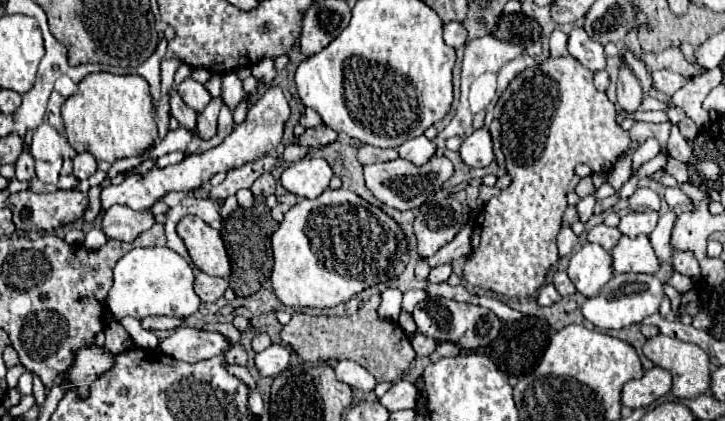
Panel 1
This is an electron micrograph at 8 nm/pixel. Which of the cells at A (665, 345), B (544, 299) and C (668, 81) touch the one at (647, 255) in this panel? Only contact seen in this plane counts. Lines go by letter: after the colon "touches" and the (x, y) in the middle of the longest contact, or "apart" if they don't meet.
A: apart
B: apart
C: apart

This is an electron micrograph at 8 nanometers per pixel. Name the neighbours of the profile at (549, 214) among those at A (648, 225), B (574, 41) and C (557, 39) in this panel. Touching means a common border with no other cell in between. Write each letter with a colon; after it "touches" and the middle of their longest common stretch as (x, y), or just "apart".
A: apart
B: touches (580, 62)
C: touches (559, 56)

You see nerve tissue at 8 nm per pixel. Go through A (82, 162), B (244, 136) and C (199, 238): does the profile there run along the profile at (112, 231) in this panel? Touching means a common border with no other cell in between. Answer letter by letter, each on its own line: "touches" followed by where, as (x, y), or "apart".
A: apart
B: touches (126, 204)
C: apart

